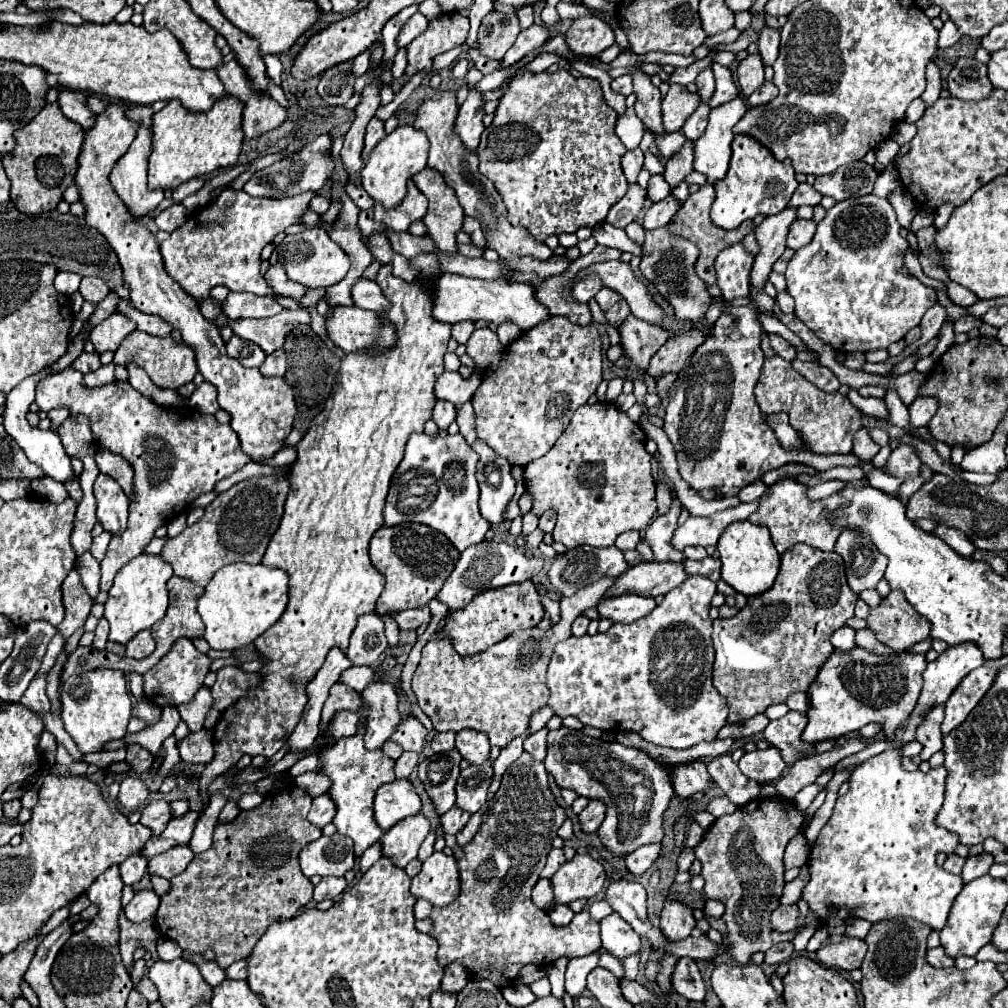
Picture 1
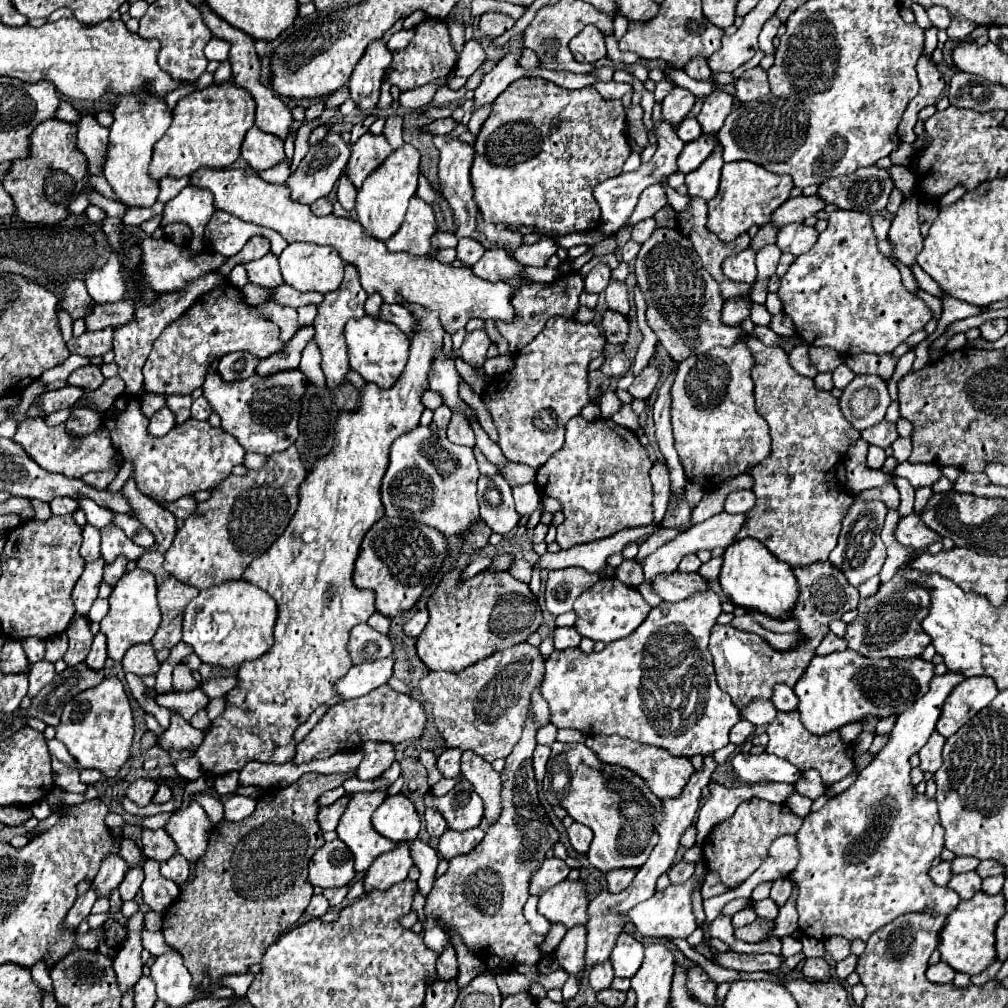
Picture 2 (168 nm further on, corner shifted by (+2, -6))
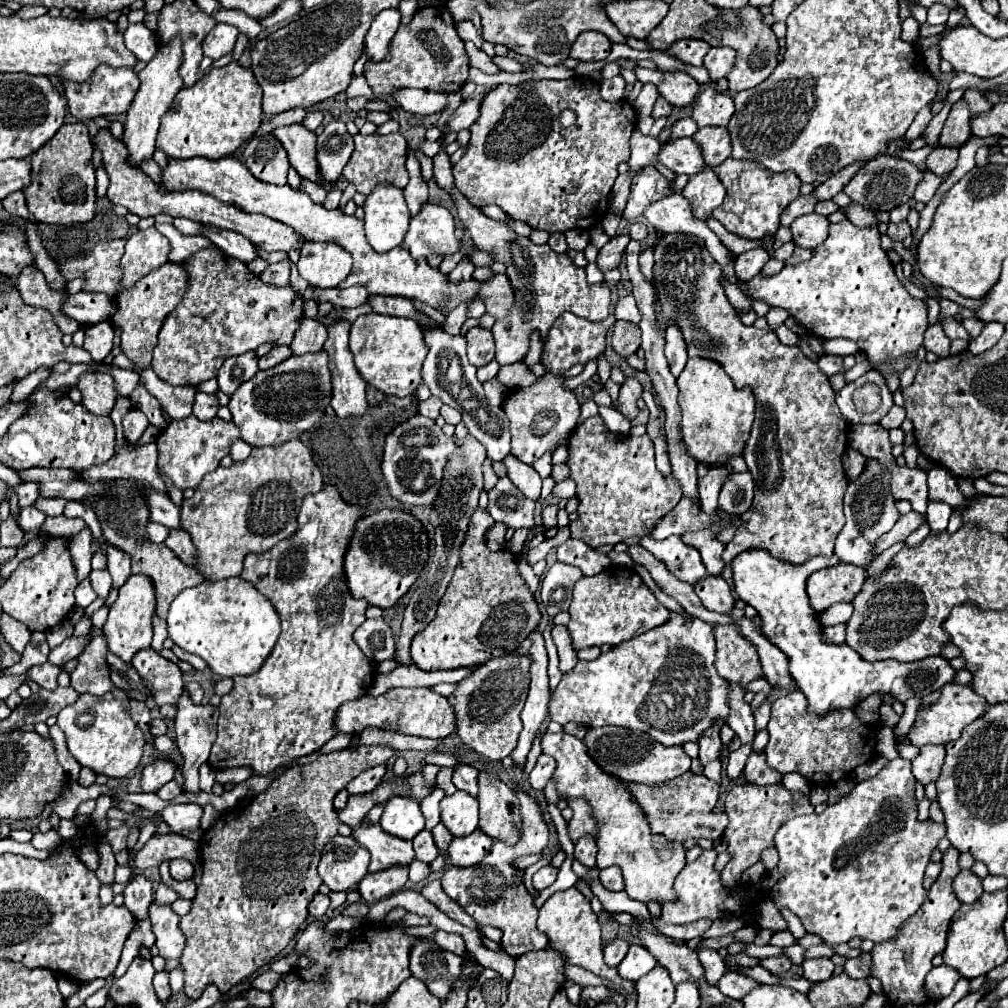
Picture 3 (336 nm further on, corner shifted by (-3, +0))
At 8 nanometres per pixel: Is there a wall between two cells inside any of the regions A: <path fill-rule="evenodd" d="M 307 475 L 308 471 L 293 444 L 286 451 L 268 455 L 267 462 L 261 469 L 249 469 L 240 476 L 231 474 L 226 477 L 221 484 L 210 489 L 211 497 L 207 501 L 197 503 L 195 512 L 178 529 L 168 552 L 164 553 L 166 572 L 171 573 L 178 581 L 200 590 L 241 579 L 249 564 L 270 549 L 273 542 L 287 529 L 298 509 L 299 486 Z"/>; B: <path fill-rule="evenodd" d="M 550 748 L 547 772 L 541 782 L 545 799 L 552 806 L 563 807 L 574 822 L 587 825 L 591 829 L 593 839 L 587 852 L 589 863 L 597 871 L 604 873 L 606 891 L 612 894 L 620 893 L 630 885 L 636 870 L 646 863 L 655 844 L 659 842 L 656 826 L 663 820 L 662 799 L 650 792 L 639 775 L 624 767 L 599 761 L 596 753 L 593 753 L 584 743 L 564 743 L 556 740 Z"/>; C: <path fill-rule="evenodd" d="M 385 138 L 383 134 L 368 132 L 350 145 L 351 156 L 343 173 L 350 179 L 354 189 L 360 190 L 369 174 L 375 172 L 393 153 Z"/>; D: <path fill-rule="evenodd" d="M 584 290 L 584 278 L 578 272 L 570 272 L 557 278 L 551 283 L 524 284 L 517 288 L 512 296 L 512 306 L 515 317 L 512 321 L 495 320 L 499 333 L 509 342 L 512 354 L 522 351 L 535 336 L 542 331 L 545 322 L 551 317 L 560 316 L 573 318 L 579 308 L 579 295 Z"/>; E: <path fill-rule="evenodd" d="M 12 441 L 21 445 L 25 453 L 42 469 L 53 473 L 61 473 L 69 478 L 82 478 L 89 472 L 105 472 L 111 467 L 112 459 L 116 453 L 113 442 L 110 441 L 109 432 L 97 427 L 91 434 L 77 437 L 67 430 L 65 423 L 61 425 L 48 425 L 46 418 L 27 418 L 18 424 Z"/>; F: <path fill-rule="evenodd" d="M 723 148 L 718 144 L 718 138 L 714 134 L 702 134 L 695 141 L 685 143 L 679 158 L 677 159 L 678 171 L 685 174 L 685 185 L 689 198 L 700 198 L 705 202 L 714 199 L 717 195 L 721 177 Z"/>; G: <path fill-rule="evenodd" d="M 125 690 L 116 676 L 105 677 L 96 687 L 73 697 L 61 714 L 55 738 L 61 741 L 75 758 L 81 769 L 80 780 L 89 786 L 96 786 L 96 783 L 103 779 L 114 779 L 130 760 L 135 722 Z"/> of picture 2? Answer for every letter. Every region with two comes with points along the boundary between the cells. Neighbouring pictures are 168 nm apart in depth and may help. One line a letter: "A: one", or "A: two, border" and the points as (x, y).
A: one
B: two, border (636, 869), (614, 868), (604, 873)
C: one
D: one
E: one
F: two, border (718, 144), (696, 168), (685, 174)
G: two, border (81, 770), (83, 768), (94, 768), (104, 778)

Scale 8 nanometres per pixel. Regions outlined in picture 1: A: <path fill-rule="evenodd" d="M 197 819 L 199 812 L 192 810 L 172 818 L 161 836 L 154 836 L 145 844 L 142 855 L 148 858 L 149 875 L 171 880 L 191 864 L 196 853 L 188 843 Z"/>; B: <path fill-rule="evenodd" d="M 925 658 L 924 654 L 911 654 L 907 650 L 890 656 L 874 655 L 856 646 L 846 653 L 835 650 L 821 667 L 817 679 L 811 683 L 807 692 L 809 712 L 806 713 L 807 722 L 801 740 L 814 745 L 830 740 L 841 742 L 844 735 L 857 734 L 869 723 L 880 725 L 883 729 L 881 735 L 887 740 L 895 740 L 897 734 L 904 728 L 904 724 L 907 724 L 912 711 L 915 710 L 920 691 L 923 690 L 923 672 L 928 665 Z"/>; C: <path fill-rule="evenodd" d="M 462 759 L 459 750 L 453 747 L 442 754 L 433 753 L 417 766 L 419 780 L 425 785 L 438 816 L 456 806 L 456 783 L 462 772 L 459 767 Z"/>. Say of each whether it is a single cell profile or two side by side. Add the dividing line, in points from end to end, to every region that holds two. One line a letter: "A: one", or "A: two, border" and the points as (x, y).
A: two, border (187, 844), (176, 844), (148, 858)
B: one
C: one

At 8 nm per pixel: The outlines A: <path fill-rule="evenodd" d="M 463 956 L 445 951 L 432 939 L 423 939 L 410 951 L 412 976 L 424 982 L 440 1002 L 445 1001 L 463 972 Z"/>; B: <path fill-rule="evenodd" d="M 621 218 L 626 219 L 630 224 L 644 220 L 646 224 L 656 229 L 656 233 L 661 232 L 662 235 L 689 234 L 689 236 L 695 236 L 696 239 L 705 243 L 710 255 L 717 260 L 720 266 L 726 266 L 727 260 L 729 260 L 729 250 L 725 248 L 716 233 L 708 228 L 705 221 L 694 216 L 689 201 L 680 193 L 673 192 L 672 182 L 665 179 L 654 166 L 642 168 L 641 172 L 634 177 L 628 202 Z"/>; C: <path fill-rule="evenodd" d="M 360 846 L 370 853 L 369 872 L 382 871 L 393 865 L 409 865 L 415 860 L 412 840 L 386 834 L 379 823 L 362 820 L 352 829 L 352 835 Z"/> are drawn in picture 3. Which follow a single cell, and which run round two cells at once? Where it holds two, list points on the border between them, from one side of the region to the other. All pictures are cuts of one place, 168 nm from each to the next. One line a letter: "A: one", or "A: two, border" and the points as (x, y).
A: one
B: two, border (672, 192), (652, 202), (642, 212), (644, 219)
C: one

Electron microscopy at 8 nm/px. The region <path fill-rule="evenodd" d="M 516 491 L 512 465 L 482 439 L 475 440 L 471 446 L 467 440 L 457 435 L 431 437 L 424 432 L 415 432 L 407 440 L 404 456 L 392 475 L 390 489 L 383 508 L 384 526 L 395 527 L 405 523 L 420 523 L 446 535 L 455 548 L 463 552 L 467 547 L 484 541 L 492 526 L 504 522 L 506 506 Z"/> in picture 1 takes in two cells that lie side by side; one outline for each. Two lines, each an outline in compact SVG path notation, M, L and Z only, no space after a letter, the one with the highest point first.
M415 432L407 440L403 459L392 475L383 508L384 526L395 527L405 523L427 525L446 535L460 552L484 541L492 523L481 516L478 506L478 459L479 454L473 451L461 433L431 437L424 432Z
M477 438L471 447L479 454L476 480L480 490L480 513L492 526L497 526L504 522L506 506L516 491L512 465L482 439Z

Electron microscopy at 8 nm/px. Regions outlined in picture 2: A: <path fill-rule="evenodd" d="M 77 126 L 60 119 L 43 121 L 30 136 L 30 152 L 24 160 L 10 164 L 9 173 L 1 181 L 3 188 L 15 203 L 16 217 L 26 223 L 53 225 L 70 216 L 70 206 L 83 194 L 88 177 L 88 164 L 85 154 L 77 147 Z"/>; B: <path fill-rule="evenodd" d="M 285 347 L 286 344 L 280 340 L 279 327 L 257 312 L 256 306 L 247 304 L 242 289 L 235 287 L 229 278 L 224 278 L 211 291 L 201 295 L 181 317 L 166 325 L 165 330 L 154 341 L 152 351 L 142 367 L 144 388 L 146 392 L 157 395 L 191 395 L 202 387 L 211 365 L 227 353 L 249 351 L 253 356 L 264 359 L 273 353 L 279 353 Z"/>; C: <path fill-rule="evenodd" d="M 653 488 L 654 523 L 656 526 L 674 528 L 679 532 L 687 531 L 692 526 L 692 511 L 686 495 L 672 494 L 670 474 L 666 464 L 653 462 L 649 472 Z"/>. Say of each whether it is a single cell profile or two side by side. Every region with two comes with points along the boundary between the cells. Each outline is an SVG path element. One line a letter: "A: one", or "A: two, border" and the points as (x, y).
A: one
B: one
C: two, border (672, 494), (668, 498), (668, 505), (660, 525)

